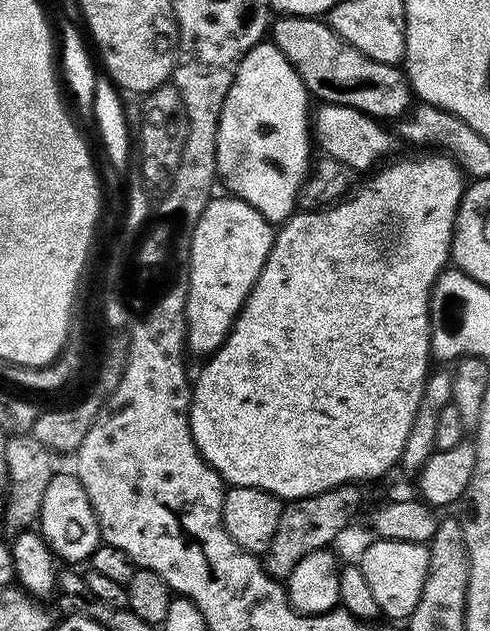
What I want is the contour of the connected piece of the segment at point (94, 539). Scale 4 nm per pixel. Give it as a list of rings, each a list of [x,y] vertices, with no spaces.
[[[57,471],[50,478],[50,486],[46,486],[46,495],[42,497],[38,531],[48,543],[52,555],[63,563],[65,560],[68,566],[80,566],[76,564],[83,560],[84,563],[91,561],[94,550],[102,543],[94,506],[90,506],[90,498],[82,482],[71,471]]]

